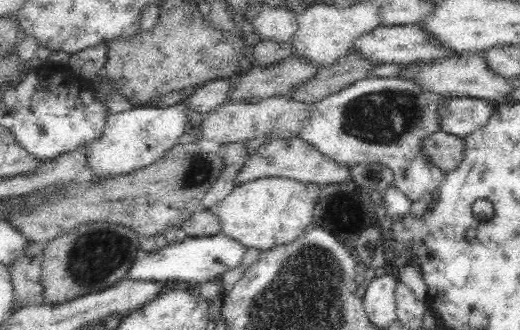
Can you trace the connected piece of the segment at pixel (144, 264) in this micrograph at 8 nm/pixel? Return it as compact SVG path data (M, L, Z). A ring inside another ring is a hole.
M223 231L210 237L191 238L186 237L183 242L171 244L147 254L143 260L137 260L135 266L131 266L127 278L137 281L167 282L178 280L179 282L204 283L211 278L219 278L220 274L239 266L245 247L241 243L226 237Z

